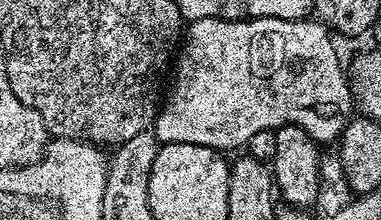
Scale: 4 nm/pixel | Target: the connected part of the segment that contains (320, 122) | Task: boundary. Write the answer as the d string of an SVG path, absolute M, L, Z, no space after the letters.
M200 18L189 21L184 28L184 39L180 44L180 51L176 56L176 72L178 77L174 80L174 85L169 85L168 95L161 105L158 117L155 118L152 131L154 137L158 139L159 145L164 144L195 144L196 146L208 146L219 150L226 148L238 148L249 145L252 134L260 134L260 130L275 129L295 124L302 128L318 142L325 146L329 140L337 141L346 124L352 119L352 85L348 79L347 69L342 69L342 60L338 57L338 52L334 49L335 37L329 28L317 18L307 18L305 20L281 20L280 18L260 18L259 20L221 20L220 18Z

